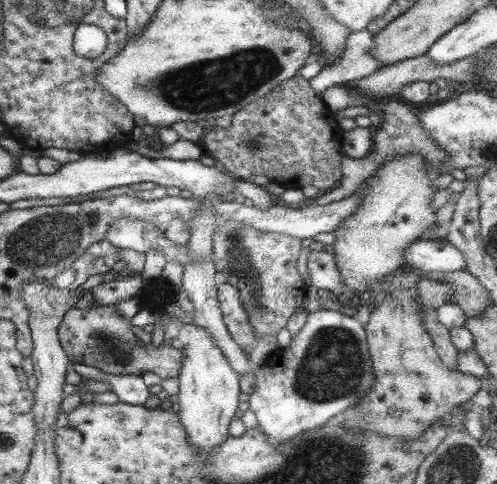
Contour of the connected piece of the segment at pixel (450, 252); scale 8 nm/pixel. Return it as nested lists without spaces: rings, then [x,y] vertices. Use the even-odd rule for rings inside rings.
[[[420,240],[406,248],[404,267],[421,275],[467,271],[462,252],[444,240]]]

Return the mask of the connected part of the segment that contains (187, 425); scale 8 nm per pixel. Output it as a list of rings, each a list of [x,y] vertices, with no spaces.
[[[191,323],[184,325],[177,339],[184,345],[181,349],[181,367],[179,370],[178,404],[180,420],[187,434],[187,441],[199,450],[207,453],[217,447],[229,435],[229,424],[238,410],[240,394],[240,376],[232,368],[225,352],[214,344],[212,336]]]

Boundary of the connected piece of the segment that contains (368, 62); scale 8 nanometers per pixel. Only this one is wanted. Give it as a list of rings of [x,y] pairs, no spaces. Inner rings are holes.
[[[367,30],[351,32],[343,55],[336,62],[325,63],[318,75],[309,80],[311,87],[317,94],[321,94],[331,86],[345,86],[372,76],[381,69],[379,60],[369,53],[372,44],[375,44],[373,35]]]

